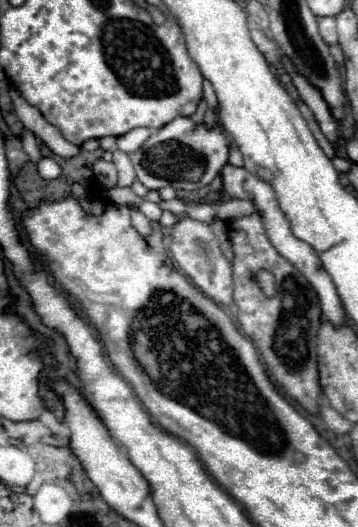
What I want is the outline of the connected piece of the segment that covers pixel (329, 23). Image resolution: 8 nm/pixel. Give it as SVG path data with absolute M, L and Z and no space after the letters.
M330 16L320 18L318 26L320 26L320 36L322 36L328 44L334 44L334 42L338 40L338 34L336 34L336 18L330 18Z

